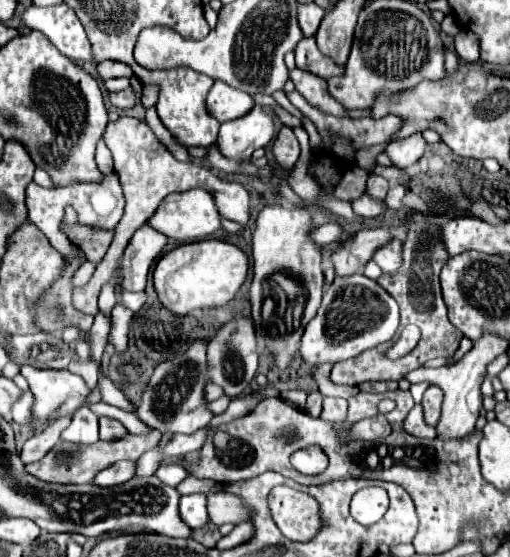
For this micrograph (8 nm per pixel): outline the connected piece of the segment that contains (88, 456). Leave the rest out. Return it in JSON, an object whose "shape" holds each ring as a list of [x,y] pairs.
{"shape":[[[152,430],[150,434],[142,434],[142,436],[134,436],[128,434],[124,440],[116,440],[112,444],[92,444],[92,448],[76,448],[76,444],[64,444],[58,442],[54,446],[54,450],[50,450],[42,460],[28,464],[26,472],[42,482],[52,482],[52,484],[88,484],[94,480],[94,476],[98,472],[102,472],[104,468],[120,462],[120,460],[138,460],[146,450],[152,448],[152,444],[156,444],[162,438],[160,432]]]}

